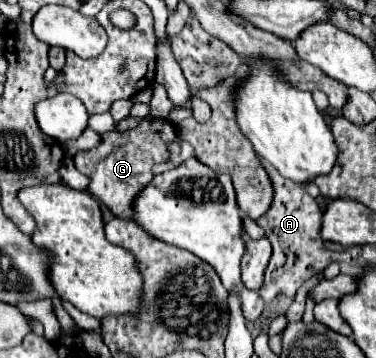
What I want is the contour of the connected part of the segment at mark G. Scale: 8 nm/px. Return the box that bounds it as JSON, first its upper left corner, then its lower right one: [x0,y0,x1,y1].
[76,118,176,218]

